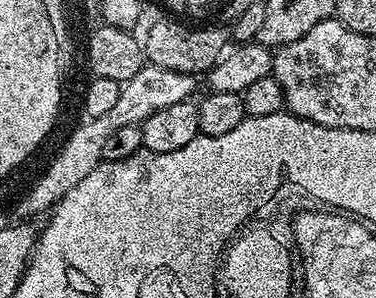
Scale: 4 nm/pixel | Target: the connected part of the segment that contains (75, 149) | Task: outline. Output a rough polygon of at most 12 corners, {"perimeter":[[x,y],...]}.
{"perimeter":[[149,63],[115,106],[86,118],[17,203],[22,220],[52,212],[103,161],[115,129],[192,100],[198,80]]}

